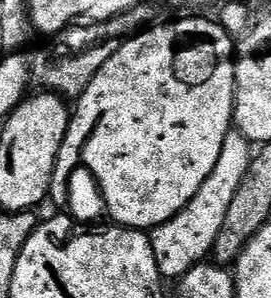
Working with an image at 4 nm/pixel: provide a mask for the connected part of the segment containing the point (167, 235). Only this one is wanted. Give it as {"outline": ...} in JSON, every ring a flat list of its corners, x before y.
{"outline":[[232,131,225,138,221,155,213,173,202,183,197,194,169,222,162,223,150,231,153,254,157,259,160,277,178,280,193,265,202,263,214,249,217,234,225,222,226,211,233,202,233,196,244,181,245,174,251,165,253,146,239,132]]}

